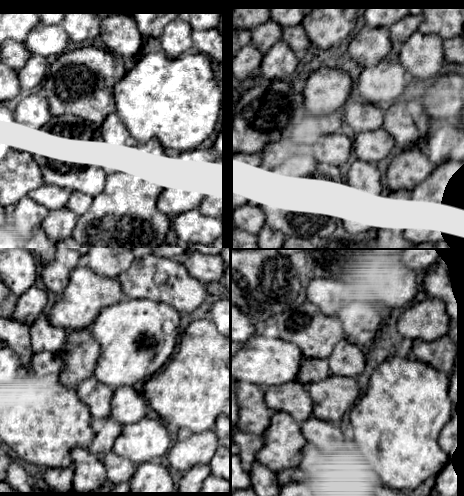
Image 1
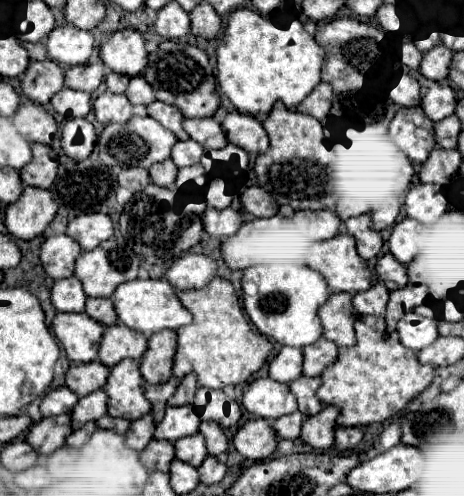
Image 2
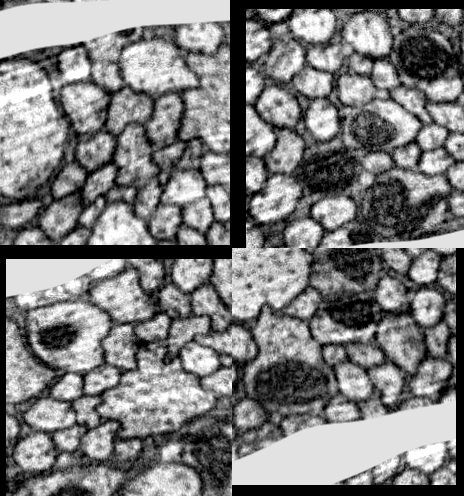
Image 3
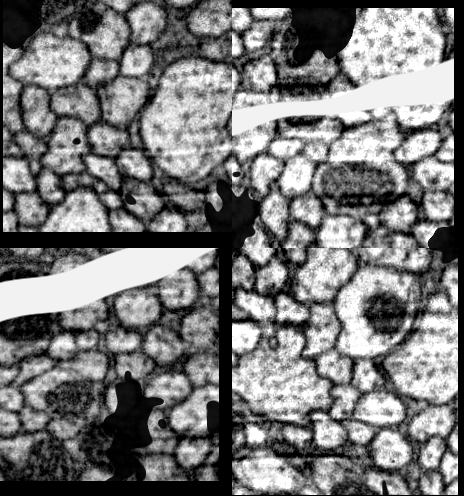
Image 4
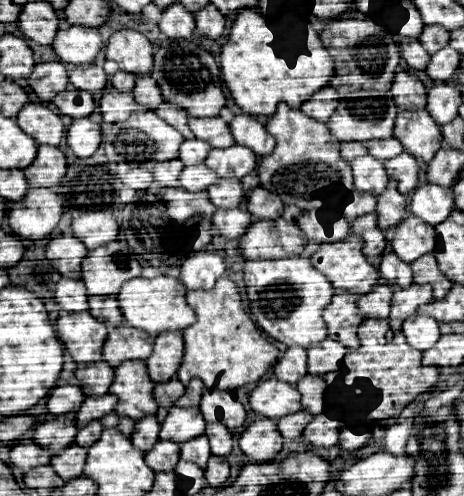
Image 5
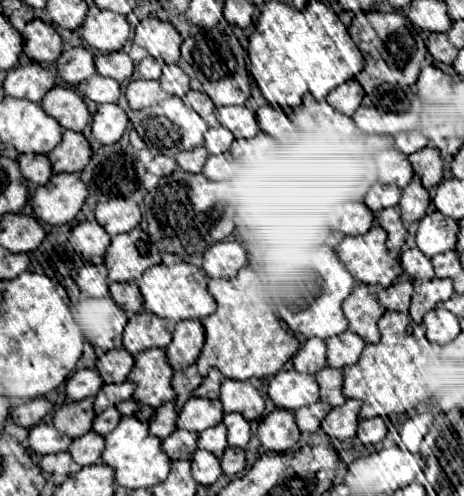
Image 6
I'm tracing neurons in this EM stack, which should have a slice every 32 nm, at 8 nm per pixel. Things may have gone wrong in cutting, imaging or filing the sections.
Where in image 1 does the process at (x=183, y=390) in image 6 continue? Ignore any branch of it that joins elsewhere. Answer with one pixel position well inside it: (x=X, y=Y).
(x=248, y=444)

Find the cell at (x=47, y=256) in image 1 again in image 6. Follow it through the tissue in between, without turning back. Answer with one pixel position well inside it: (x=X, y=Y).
(x=416, y=202)

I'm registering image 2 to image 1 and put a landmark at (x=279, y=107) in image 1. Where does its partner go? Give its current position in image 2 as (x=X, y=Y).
(x=167, y=68)

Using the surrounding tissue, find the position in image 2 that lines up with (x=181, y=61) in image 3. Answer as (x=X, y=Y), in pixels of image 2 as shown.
(x=178, y=299)

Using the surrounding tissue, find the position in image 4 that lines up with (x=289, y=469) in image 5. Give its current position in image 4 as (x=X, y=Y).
(x=357, y=475)

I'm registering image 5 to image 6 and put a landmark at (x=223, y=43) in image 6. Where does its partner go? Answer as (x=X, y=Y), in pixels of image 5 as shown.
(x=197, y=54)

